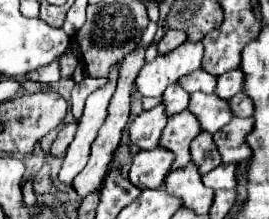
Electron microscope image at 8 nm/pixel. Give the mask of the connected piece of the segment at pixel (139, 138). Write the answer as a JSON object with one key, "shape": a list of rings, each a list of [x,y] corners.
{"shape":[[[164,105],[142,111],[130,125],[130,141],[140,149],[156,149],[160,145],[164,123],[168,123]]]}

